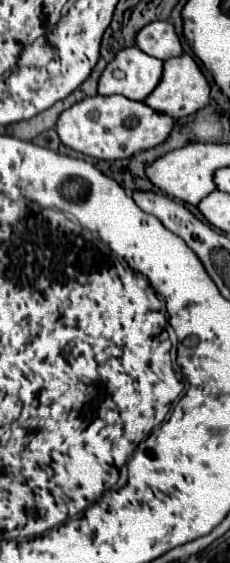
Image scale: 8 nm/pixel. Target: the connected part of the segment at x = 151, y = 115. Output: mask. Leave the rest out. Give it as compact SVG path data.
M113 94L85 98L65 110L57 120L57 134L65 146L71 146L81 154L93 156L97 160L121 160L131 158L139 150L149 150L165 142L173 126L173 116L163 116L153 108L147 108L145 102L135 102Z

